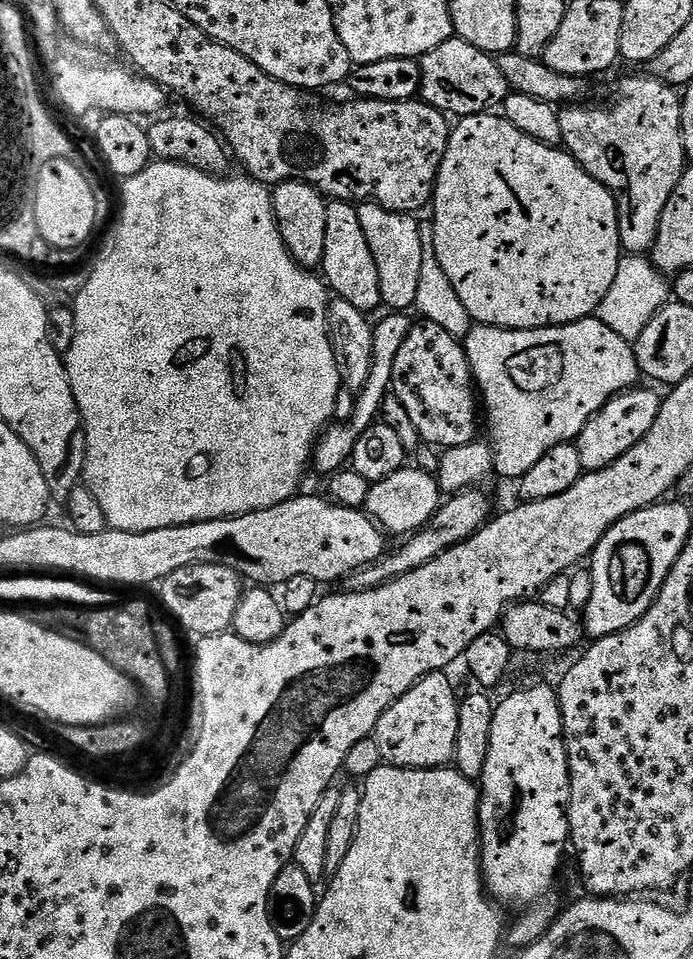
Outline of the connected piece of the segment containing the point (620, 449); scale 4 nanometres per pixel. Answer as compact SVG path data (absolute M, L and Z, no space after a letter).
M637 386L615 396L613 400L606 402L606 406L602 406L602 410L598 410L598 414L594 414L594 418L590 418L590 422L586 422L574 441L585 472L597 472L618 462L618 458L622 458L626 450L646 438L650 426L654 426L654 418L658 418L660 413L662 396L661 393L651 392L644 387Z

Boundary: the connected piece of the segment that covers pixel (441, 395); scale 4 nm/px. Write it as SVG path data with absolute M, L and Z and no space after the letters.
M421 319L413 323L410 334L406 334L406 342L402 342L398 359L394 361L391 395L396 396L410 414L423 443L443 450L466 446L477 439L478 389L464 345L434 322Z

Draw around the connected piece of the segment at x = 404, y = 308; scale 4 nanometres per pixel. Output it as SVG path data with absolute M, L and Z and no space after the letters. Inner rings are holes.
M371 202L361 203L356 213L358 222L362 222L366 242L370 242L370 254L374 254L374 266L378 266L378 286L382 286L383 307L403 313L415 309L423 256L419 219L407 212L395 212Z

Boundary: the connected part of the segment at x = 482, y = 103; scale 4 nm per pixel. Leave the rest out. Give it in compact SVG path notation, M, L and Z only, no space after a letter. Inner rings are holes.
M453 38L442 42L434 50L430 50L425 56L419 57L418 63L421 70L421 84L419 90L419 99L424 103L434 106L452 118L461 116L478 116L491 113L499 109L507 96L510 94L506 74L502 74L500 61L493 53L478 50L478 46L470 46L470 42Z

